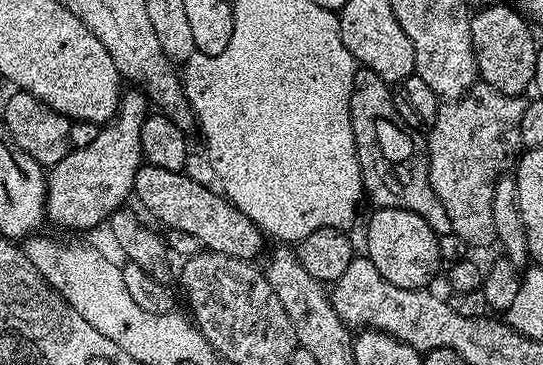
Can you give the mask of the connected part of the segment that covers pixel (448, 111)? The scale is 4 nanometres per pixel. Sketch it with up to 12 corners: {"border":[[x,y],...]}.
{"border":[[478,83],[429,126],[430,182],[467,247],[498,241],[494,188],[525,96]]}

